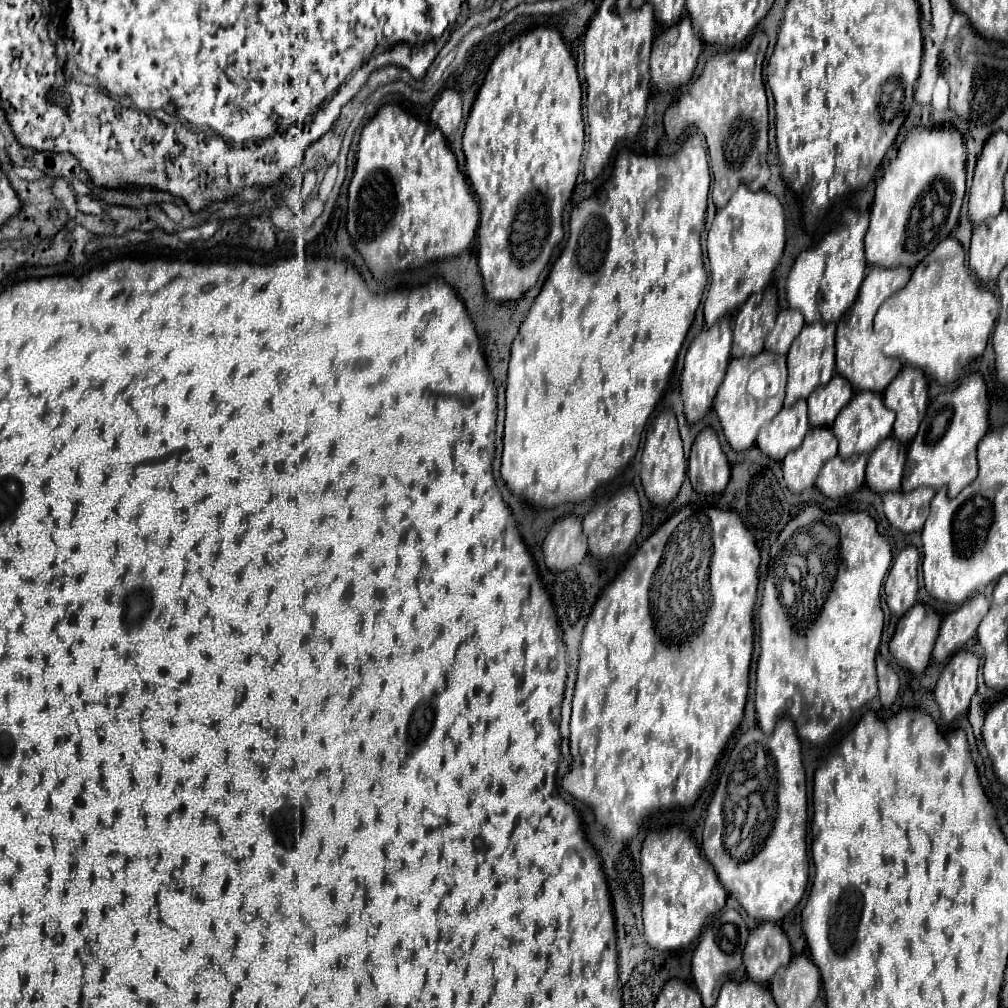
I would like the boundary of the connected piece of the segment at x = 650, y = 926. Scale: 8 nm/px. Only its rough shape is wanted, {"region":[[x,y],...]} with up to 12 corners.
{"region":[[680,827],[642,847],[644,937],[676,951],[728,897]]}

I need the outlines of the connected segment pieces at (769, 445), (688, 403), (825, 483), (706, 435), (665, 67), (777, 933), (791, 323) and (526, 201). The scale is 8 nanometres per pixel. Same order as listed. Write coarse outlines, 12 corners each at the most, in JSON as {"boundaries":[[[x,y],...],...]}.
{"boundaries":[[[806,403],[784,407],[762,427],[756,445],[782,463],[810,423]],[[732,325],[702,329],[688,347],[682,403],[688,423],[710,411],[730,363]],[[868,455],[832,459],[816,479],[830,499],[864,485]],[[708,427],[688,459],[696,493],[722,493],[730,465]],[[688,17],[662,31],[650,83],[676,91],[694,75],[702,41]],[[778,923],[750,933],[744,967],[750,981],[768,985],[792,949]],[[780,311],[766,351],[786,355],[804,327],[800,311]],[[560,33],[508,43],[462,147],[488,299],[564,237],[584,151]]]}

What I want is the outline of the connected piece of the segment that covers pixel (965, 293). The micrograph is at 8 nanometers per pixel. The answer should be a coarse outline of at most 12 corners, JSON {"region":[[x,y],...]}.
{"region":[[948,237],[884,301],[884,355],[950,385],[998,315]]}

